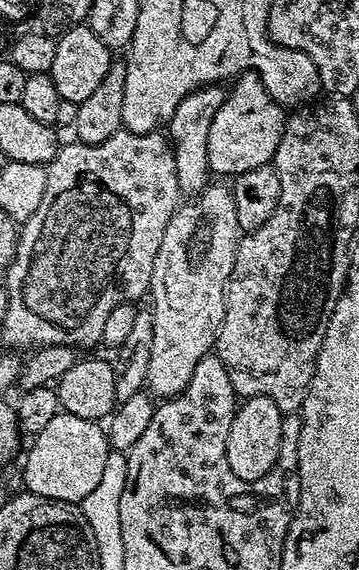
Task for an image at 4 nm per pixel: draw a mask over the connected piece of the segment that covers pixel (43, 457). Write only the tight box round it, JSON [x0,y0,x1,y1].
[22,411,108,504]

